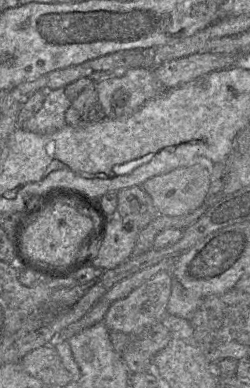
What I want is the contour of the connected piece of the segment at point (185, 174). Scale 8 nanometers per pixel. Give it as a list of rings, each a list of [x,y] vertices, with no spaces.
[[[196,163],[146,180],[141,187],[151,197],[158,215],[189,214],[209,197],[213,164]]]

